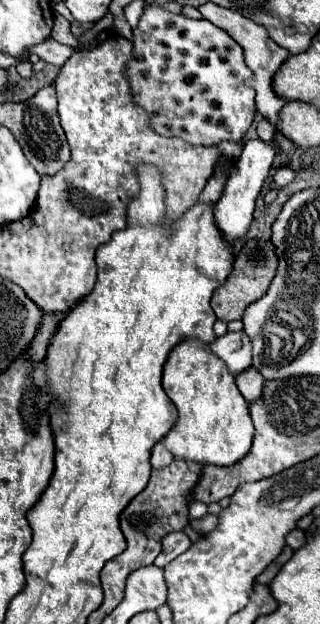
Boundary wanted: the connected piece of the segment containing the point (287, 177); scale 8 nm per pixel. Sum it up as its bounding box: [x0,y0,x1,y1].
[274,167,294,189]

